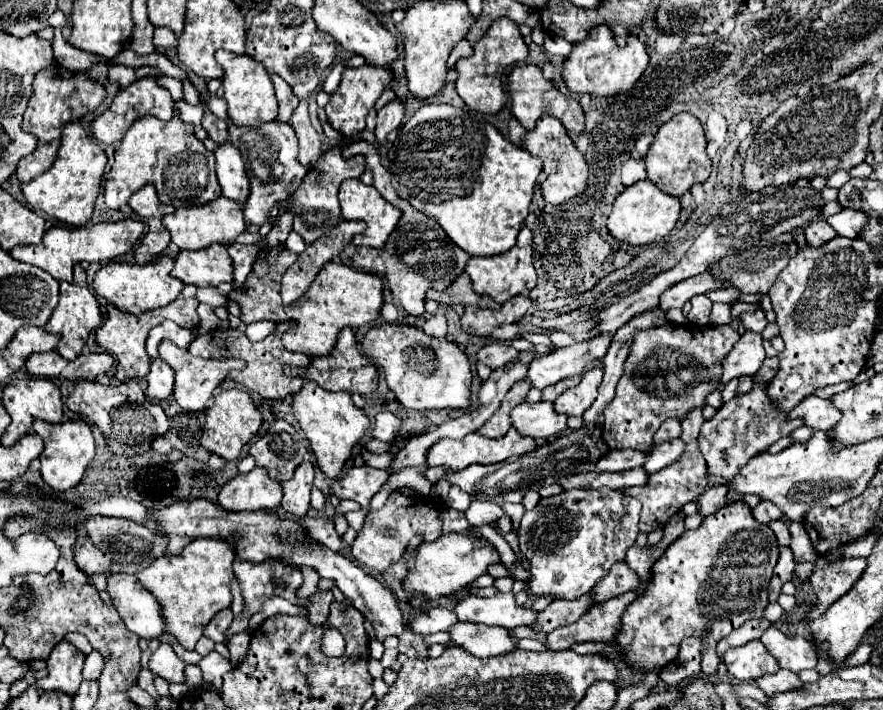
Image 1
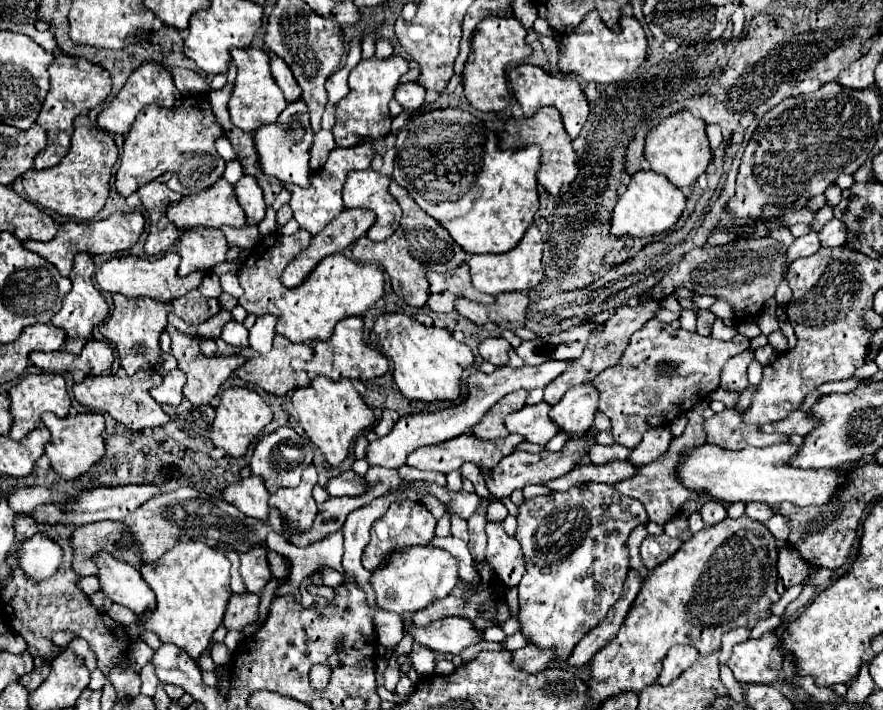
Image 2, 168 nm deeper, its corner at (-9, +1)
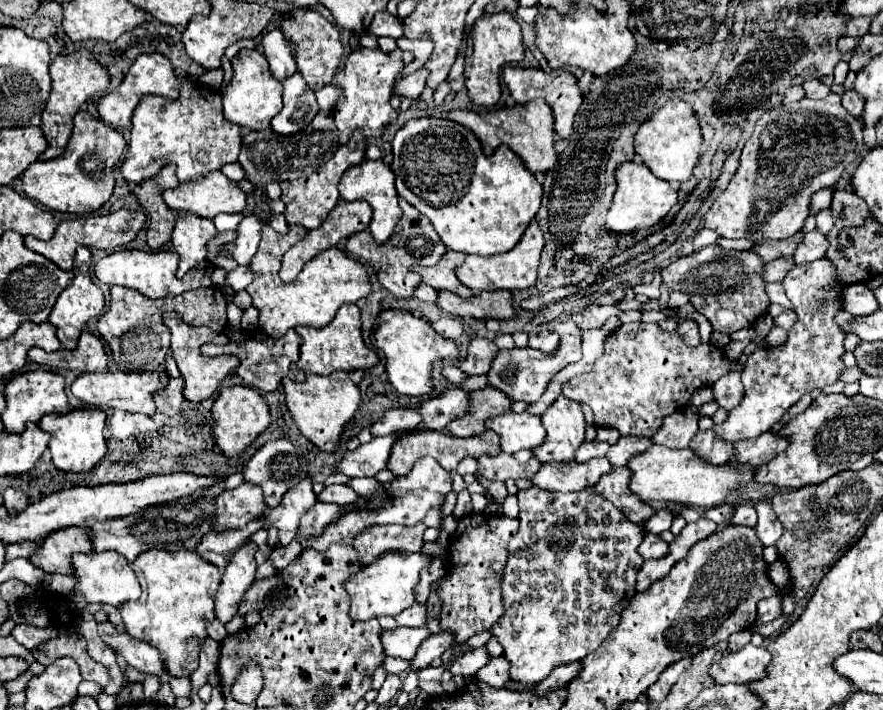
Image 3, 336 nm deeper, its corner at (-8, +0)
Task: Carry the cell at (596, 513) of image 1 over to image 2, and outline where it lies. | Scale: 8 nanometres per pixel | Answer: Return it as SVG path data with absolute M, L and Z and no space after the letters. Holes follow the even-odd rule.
M592 482L570 488L568 492L550 492L524 500L518 506L516 518L518 530L514 538L520 542L526 558L526 574L518 586L520 632L538 650L552 650L554 662L566 660L574 646L606 618L608 610L620 598L626 574L630 572L628 536L636 526L648 522L648 514L640 508L638 500L620 496L614 486Z

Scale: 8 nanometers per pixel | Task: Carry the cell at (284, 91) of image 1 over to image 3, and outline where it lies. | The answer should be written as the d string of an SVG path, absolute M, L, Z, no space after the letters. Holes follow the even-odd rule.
M273 29L273 31L265 33L261 45L263 45L263 53L269 61L269 71L277 81L285 81L287 77L291 77L291 73L297 71L291 49L289 49L287 41L283 39L281 29Z

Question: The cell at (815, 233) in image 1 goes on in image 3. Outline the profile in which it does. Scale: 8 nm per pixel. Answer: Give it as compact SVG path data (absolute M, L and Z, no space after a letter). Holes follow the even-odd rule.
M779 257L771 263L765 265L765 273L763 273L763 279L767 283L783 283L785 275L795 267L795 261L791 261L791 257Z

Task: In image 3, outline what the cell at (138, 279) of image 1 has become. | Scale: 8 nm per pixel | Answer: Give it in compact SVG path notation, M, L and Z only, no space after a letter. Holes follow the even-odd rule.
M123 249L123 251L115 251L107 257L103 257L95 265L95 277L105 285L121 285L121 287L137 289L139 293L143 293L151 299L163 299L167 295L179 295L189 288L211 287L210 277L206 274L206 268L210 266L208 261L189 270L182 279L175 277L177 263L179 263L179 257L175 251L147 253L147 251L137 251L137 249L133 249L133 251Z

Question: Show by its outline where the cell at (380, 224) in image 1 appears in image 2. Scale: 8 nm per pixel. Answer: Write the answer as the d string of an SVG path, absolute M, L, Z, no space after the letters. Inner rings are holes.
M354 170L344 182L344 206L346 208L368 208L376 212L376 222L368 230L368 238L382 242L394 234L400 224L402 210L388 192L390 176L368 170Z

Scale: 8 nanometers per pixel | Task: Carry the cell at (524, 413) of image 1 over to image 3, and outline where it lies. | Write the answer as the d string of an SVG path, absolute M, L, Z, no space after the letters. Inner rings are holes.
M505 413L487 419L487 429L501 435L501 449L507 453L515 453L519 449L533 449L543 443L545 429L541 425L541 417L523 413Z

